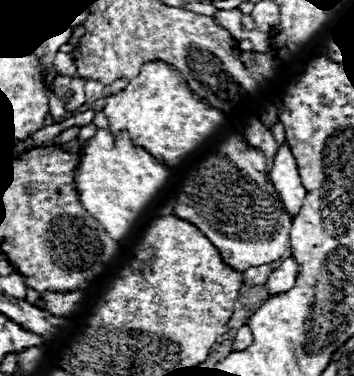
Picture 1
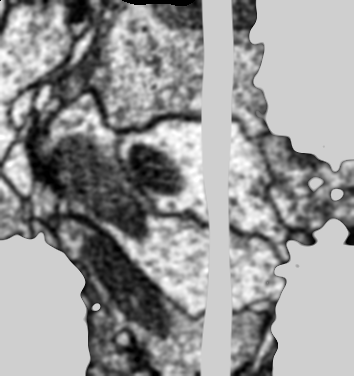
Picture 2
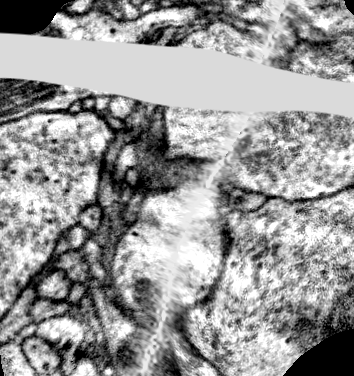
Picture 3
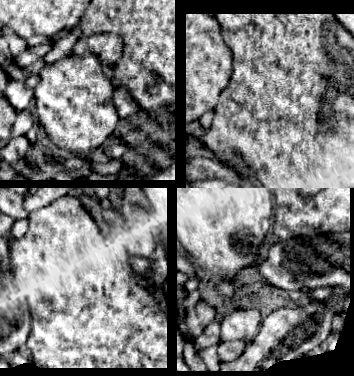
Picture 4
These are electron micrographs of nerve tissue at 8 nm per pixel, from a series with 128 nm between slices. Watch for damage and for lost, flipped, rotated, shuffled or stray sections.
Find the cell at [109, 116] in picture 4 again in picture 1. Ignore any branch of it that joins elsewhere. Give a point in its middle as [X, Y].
[224, 190]

